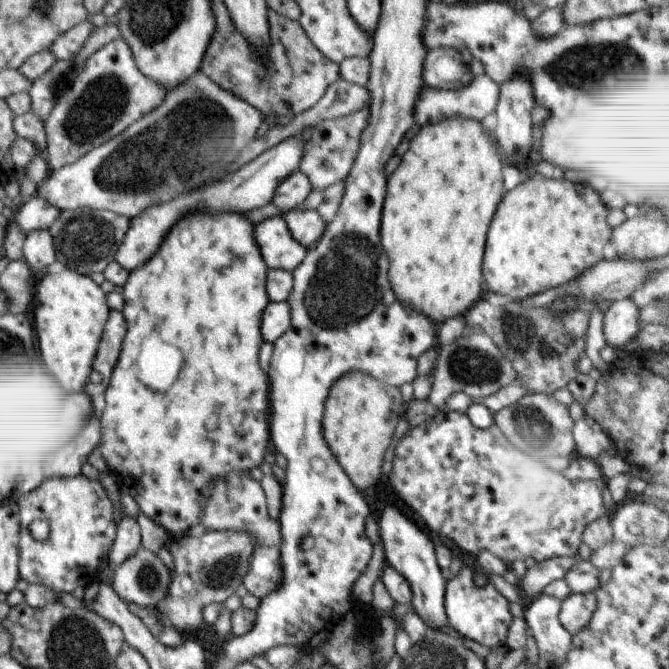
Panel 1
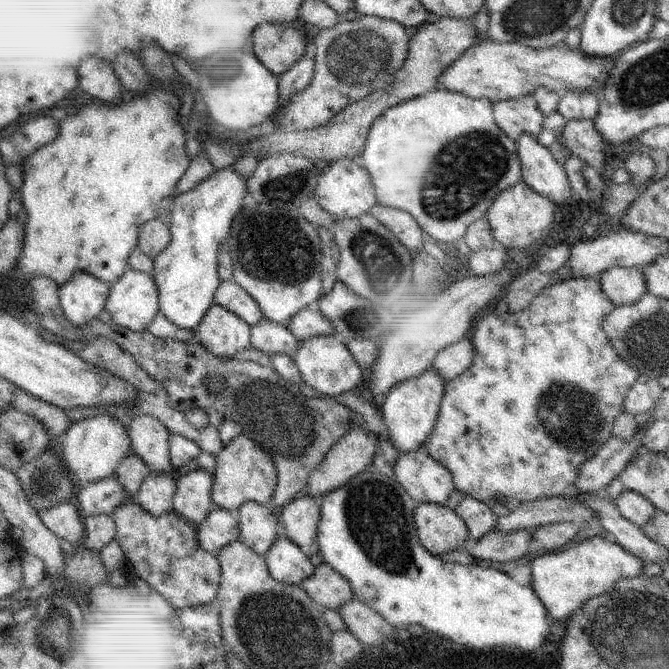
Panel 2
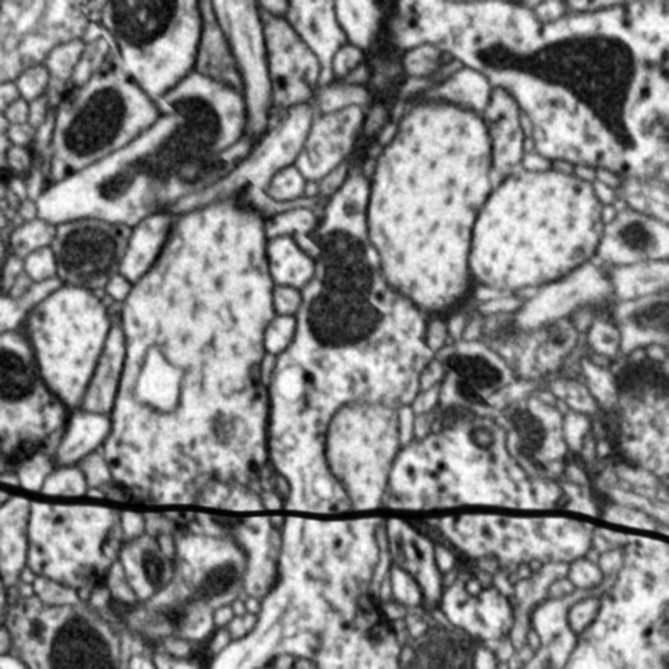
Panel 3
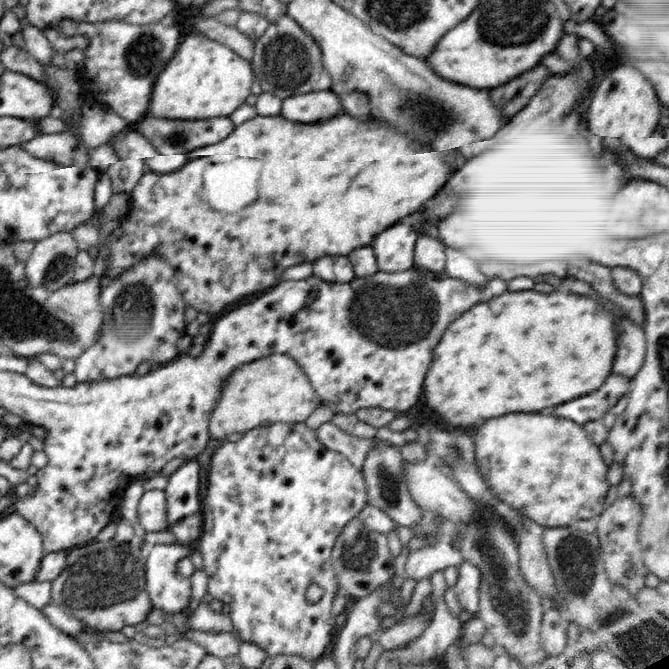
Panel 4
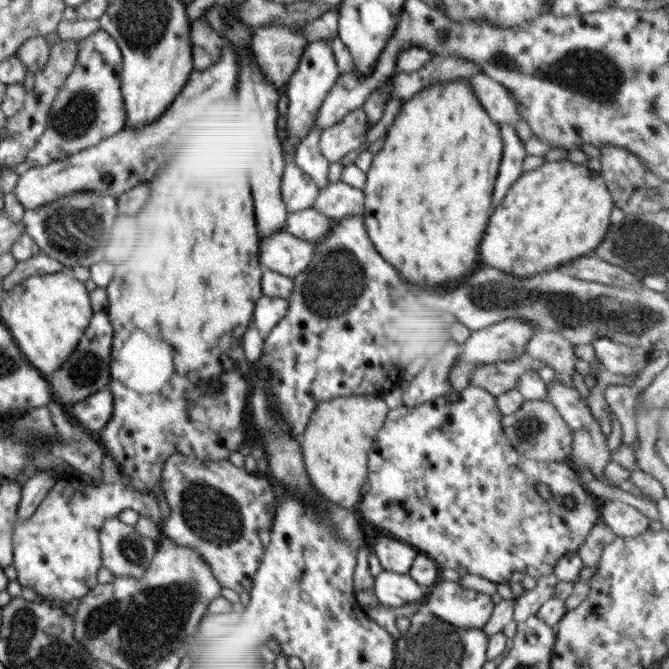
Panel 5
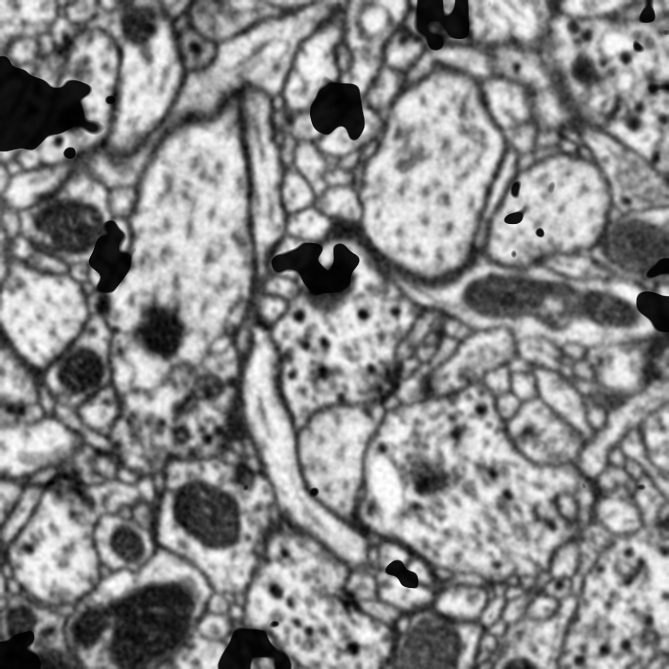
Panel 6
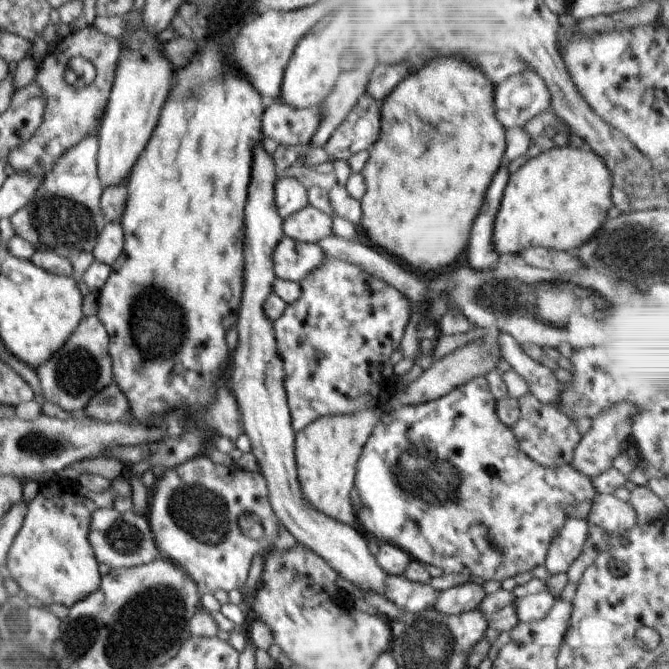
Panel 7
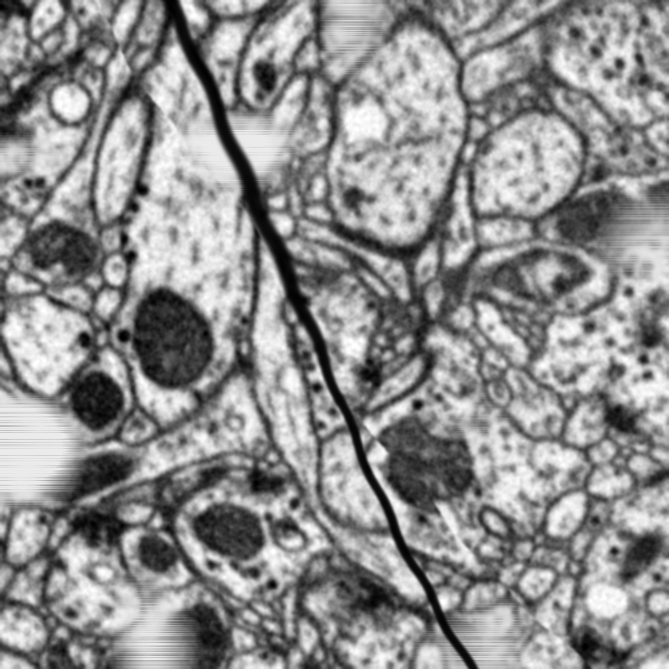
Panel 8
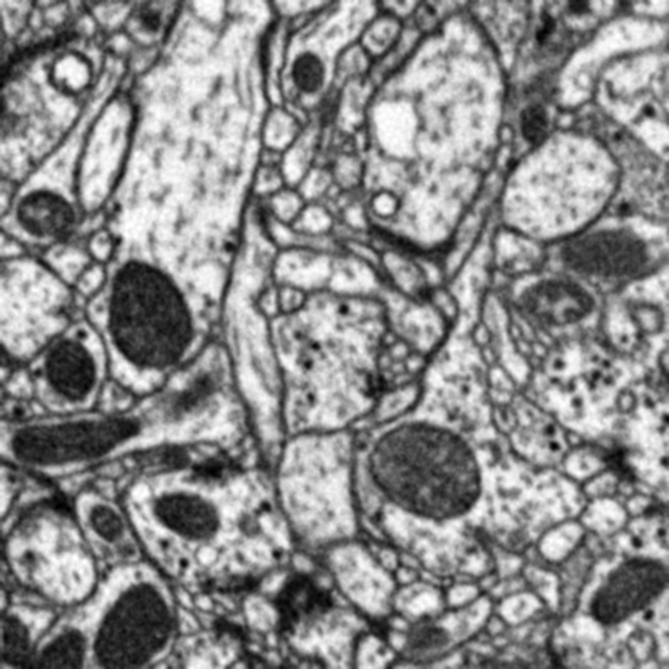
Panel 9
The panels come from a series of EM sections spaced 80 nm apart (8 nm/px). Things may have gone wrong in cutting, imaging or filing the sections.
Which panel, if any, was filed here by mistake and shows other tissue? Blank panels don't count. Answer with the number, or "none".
2

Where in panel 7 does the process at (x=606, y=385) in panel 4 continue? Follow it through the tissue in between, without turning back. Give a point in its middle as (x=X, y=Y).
(x=481, y=255)

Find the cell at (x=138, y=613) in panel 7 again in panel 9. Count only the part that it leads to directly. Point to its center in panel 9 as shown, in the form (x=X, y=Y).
(x=129, y=624)

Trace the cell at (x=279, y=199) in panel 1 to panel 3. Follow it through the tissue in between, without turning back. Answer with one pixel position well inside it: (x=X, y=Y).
(x=289, y=185)

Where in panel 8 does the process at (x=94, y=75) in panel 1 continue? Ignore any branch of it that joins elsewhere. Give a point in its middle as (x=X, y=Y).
(x=56, y=147)

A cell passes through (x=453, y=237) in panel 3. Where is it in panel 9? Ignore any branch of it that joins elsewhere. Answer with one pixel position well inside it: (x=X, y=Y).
(x=433, y=129)

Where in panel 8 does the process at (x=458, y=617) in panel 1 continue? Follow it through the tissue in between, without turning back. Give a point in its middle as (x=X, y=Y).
(x=483, y=594)

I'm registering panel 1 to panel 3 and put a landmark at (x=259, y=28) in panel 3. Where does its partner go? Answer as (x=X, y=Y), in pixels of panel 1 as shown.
(x=267, y=33)

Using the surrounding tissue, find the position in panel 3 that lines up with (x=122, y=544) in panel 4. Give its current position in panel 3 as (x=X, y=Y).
(x=421, y=632)

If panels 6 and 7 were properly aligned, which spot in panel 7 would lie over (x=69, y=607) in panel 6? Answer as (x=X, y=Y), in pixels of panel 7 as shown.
(x=69, y=607)

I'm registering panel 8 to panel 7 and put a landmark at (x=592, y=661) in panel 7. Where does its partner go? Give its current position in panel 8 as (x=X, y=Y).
(x=609, y=629)

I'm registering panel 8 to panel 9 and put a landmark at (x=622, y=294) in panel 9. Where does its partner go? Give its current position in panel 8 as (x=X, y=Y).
(x=604, y=259)

